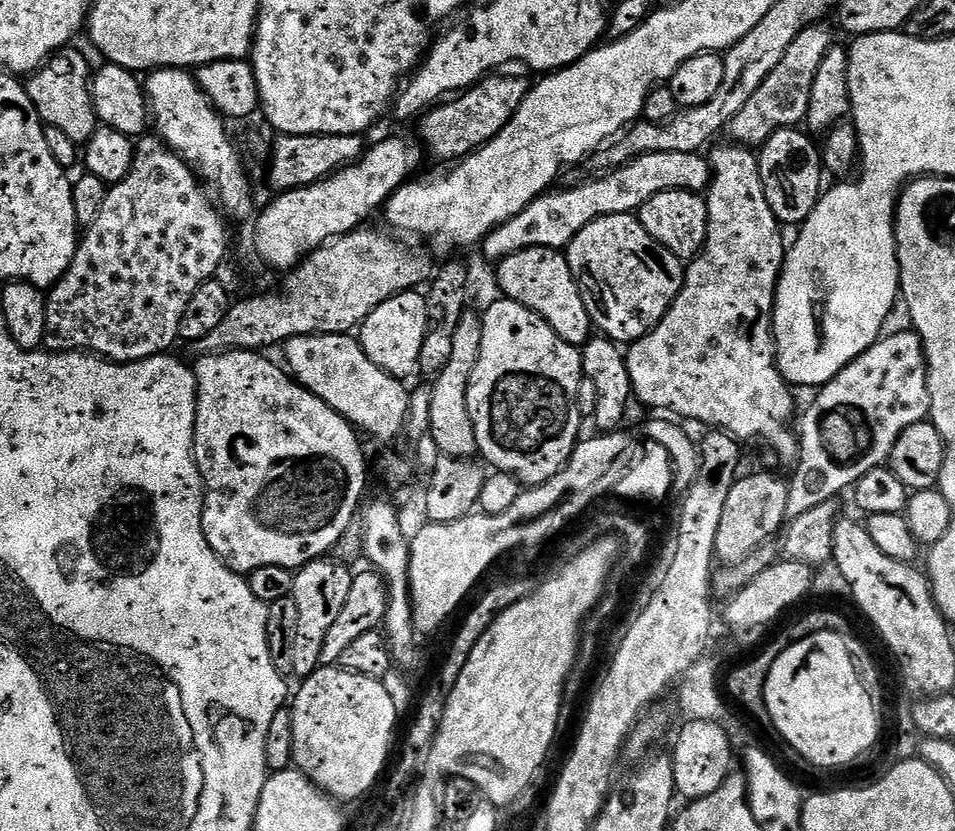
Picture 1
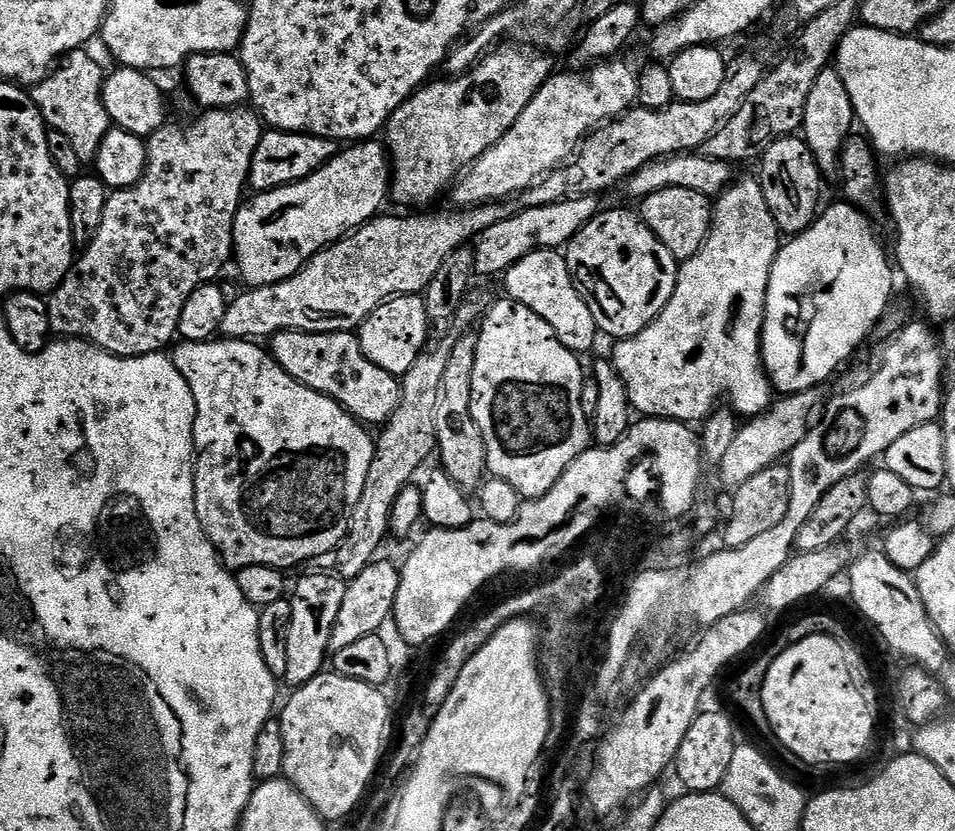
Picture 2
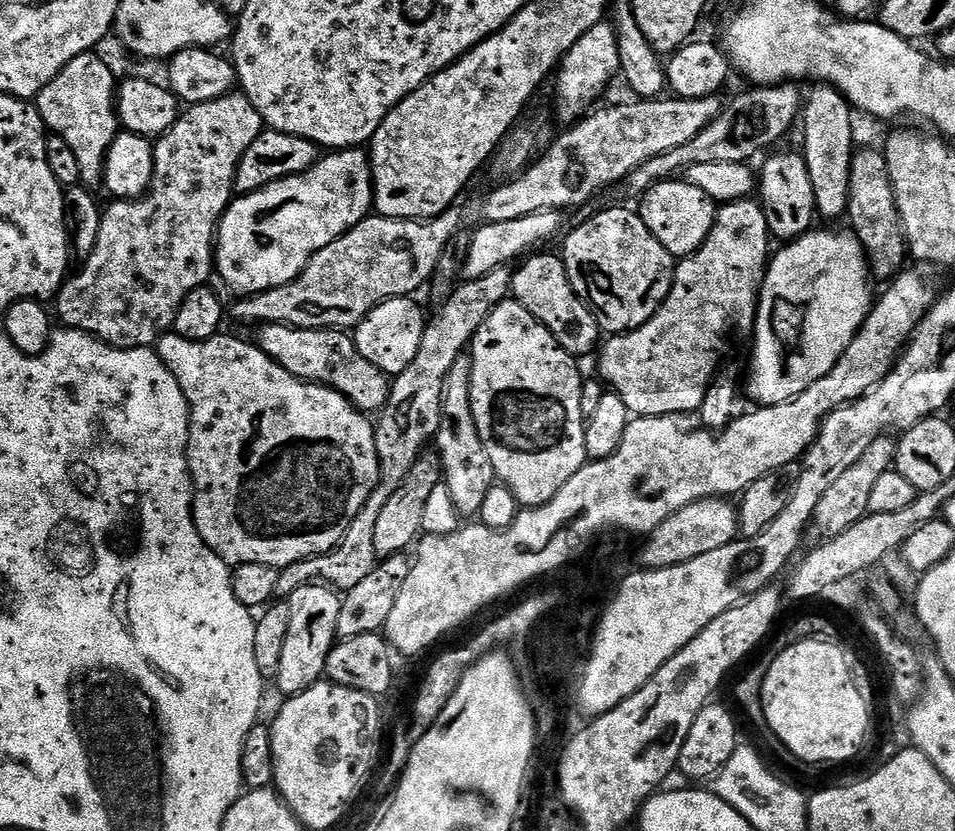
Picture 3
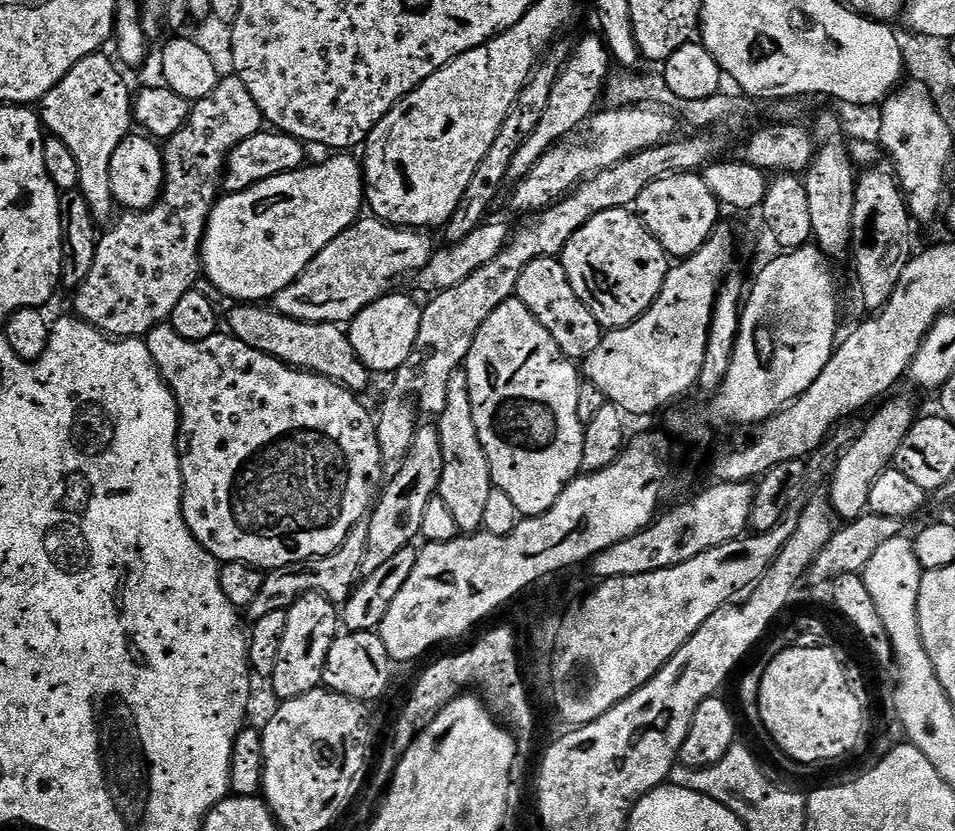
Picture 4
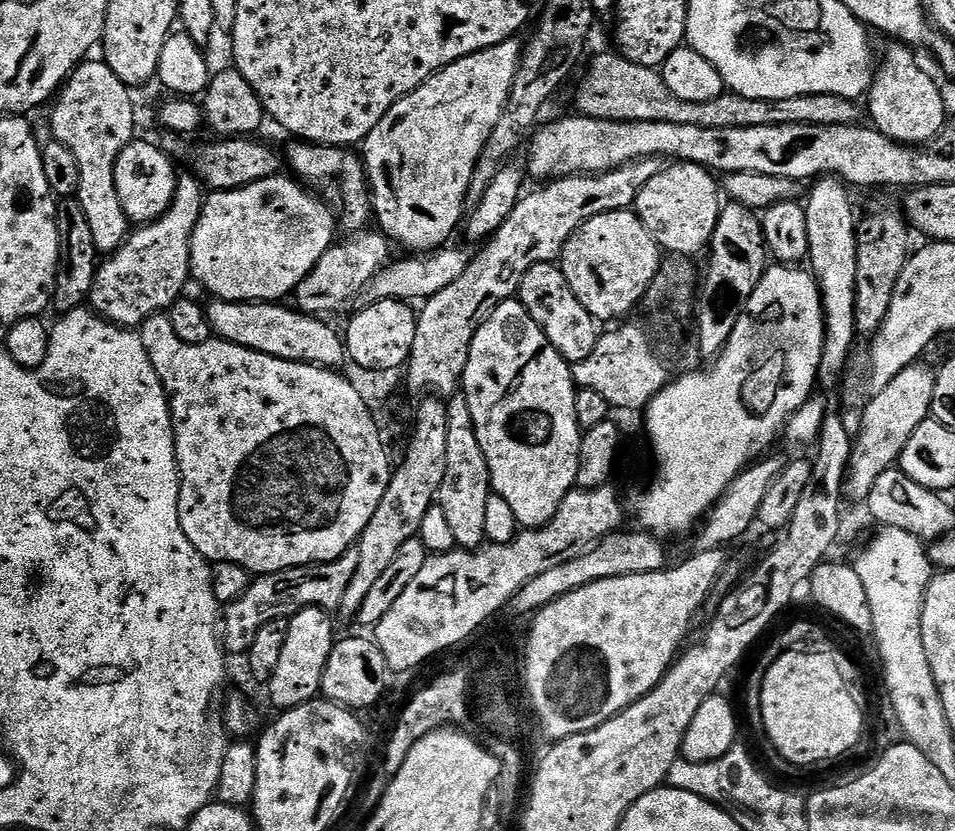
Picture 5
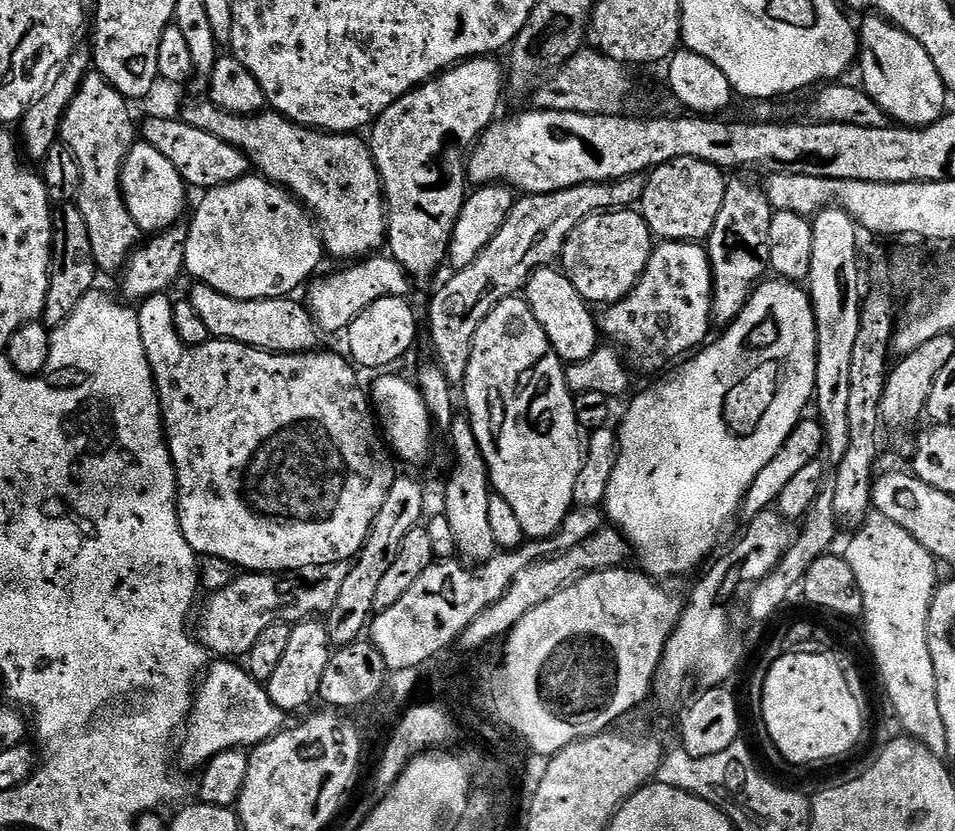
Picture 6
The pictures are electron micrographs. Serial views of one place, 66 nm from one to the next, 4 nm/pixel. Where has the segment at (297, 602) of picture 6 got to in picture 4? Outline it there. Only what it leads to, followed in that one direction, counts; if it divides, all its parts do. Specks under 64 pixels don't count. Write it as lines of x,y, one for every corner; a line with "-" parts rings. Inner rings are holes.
359,520
337,552
332,552
329,556
319,556
317,560
303,560
301,564
291,564
285,568
269,571
264,577
264,585
259,590
258,596
247,607
247,615
250,614
249,617
255,621
266,614
274,614
274,610
287,612
288,607
298,602
298,598
311,592
321,592
333,604
343,605
344,601
351,596
364,572
367,541
368,521

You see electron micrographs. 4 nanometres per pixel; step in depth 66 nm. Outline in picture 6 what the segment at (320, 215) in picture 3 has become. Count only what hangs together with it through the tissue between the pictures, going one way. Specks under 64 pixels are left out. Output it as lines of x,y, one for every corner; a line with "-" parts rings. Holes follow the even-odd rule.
249,174
242,177
238,182
227,184
221,188
209,188
203,193
200,205
196,208
196,213
192,216
192,224
187,225
188,237
186,238
186,258
184,267
187,275
193,281
201,284
208,284
214,290
226,294
230,298
239,300
279,300
291,297
296,291
303,289
317,275
316,267
320,264
320,259
325,259
326,249
324,241
314,223
313,217
309,215
303,204
292,195
286,188
281,188
279,184
273,184
271,180
264,179
259,174

